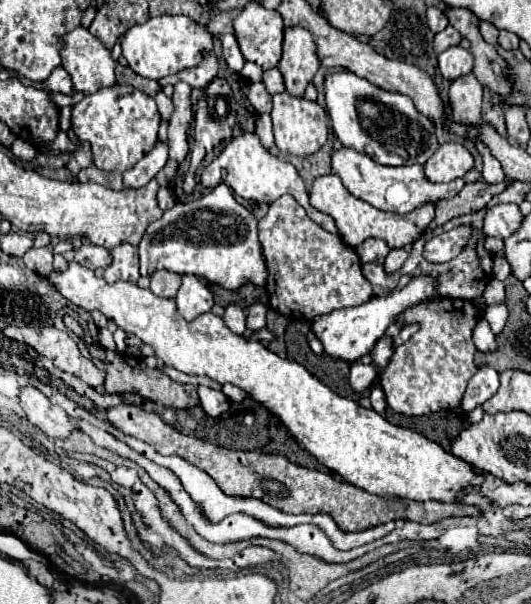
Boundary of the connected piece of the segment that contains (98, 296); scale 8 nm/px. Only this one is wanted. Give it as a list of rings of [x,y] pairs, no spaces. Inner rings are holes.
[[[76,262],[68,264],[66,272],[48,274],[48,282],[52,282],[60,290],[60,294],[66,300],[70,300],[72,304],[76,304],[76,306],[80,306],[88,312],[96,308],[106,318],[114,318],[114,322],[122,330],[126,330],[130,334],[136,334],[144,344],[152,346],[156,356],[164,362],[164,366],[176,368],[176,370],[186,372],[186,374],[196,374],[196,376],[206,374],[212,380],[218,380],[220,384],[230,382],[230,384],[236,384],[242,390],[246,390],[252,400],[264,404],[270,412],[274,412],[286,424],[286,428],[292,432],[292,436],[312,456],[318,458],[320,464],[338,472],[346,482],[350,482],[350,484],[354,484],[354,486],[358,486],[366,492],[386,496],[386,498],[462,502],[462,504],[478,506],[482,510],[490,506],[490,500],[486,500],[486,496],[480,494],[480,486],[482,486],[482,480],[486,476],[484,472],[476,472],[468,462],[464,462],[462,458],[456,458],[452,452],[446,452],[434,440],[428,440],[426,436],[422,436],[414,430],[394,426],[386,418],[382,418],[378,412],[374,412],[372,408],[362,408],[354,400],[334,394],[328,386],[324,386],[318,378],[314,378],[298,362],[280,358],[278,354],[264,348],[260,342],[250,342],[244,336],[236,336],[234,332],[230,332],[224,326],[220,316],[216,316],[212,312],[206,312],[206,314],[198,316],[196,320],[188,322],[182,316],[178,316],[174,300],[154,296],[150,290],[142,290],[136,284],[130,284],[130,282],[116,282],[116,284],[108,286],[108,282],[104,278],[96,278],[90,268],[82,268]],[[460,492],[464,492],[462,498],[458,498]]]

